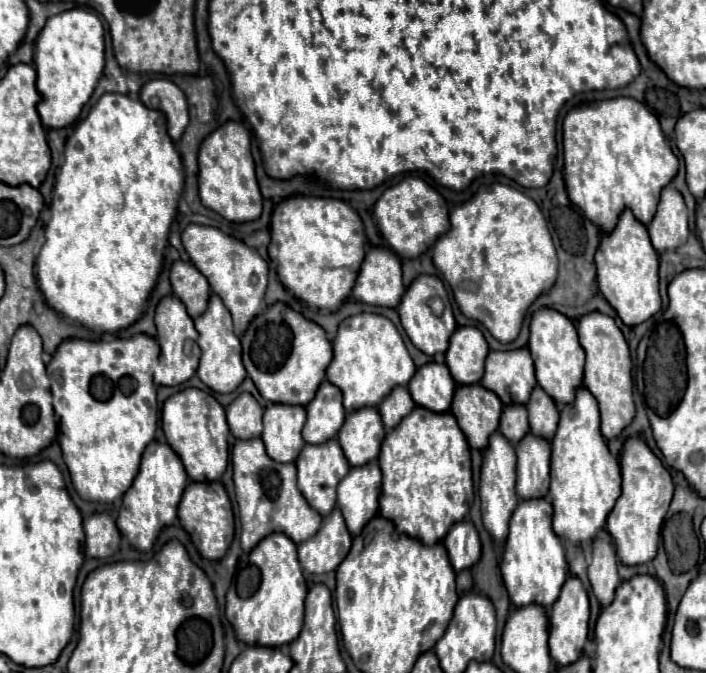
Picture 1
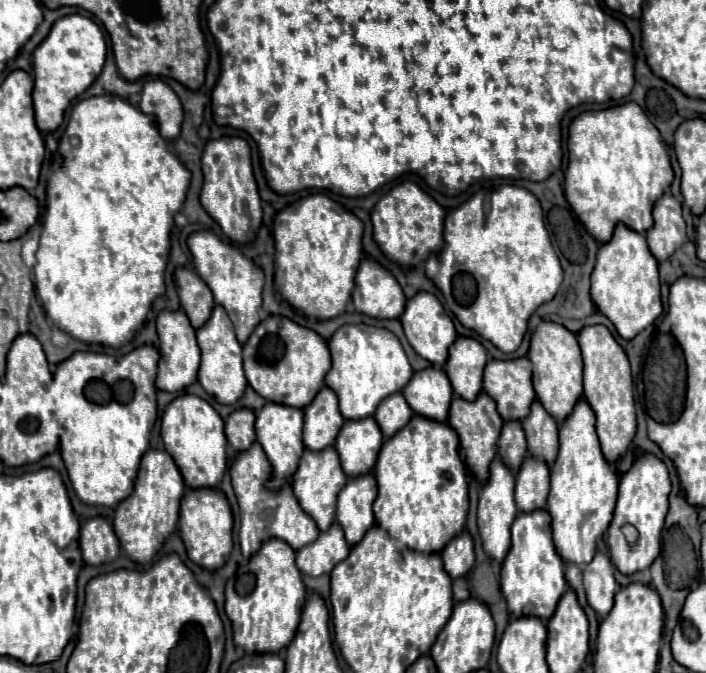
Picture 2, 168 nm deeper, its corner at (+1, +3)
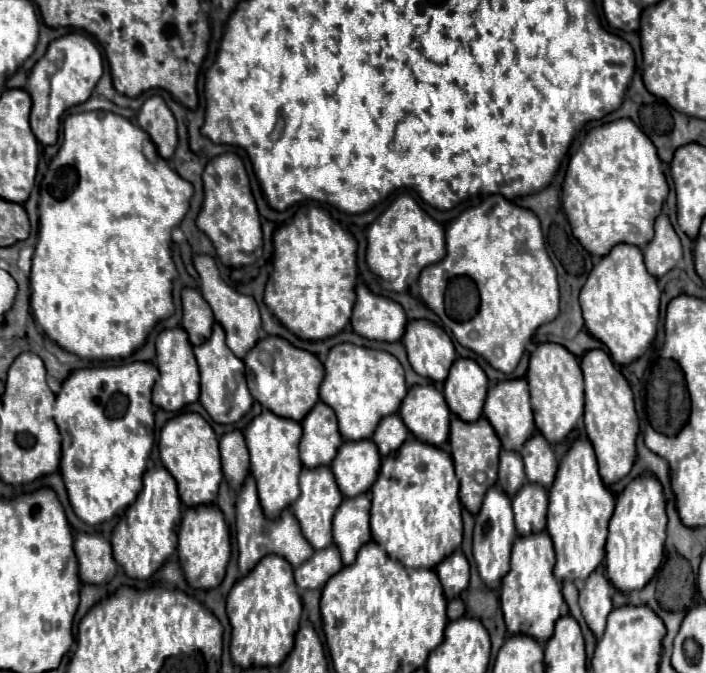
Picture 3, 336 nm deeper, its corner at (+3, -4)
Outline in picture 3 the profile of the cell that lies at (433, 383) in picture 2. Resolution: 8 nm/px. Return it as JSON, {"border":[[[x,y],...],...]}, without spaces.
{"border":[[[411,386],[399,416],[415,438],[431,442],[433,446],[443,446],[449,437],[451,412],[443,394],[433,386]]]}

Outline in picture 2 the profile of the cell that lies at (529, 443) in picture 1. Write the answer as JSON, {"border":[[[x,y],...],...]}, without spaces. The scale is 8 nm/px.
{"border":[[[527,455],[525,463],[521,465],[521,469],[517,473],[517,485],[515,485],[517,509],[523,513],[545,509],[547,493],[549,493],[547,463]]]}

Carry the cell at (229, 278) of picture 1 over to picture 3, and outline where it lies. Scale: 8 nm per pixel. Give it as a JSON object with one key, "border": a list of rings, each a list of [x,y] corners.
{"border":[[[199,254],[193,258],[193,266],[199,272],[199,280],[201,280],[201,294],[203,298],[209,302],[215,320],[223,326],[225,334],[227,334],[227,346],[233,350],[233,354],[237,358],[243,358],[259,340],[259,328],[261,328],[261,316],[259,316],[259,308],[257,302],[251,296],[243,296],[241,292],[237,292],[235,288],[231,288],[223,278],[221,272],[215,264],[215,260],[207,254]]]}

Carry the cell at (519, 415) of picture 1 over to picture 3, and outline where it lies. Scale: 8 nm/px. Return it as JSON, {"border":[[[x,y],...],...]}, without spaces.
{"border":[[[501,450],[497,484],[507,496],[515,496],[515,492],[525,484],[525,468],[517,450]]]}

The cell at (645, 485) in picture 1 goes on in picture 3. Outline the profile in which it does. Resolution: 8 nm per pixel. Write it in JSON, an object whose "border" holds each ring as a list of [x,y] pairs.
{"border":[[[639,476],[631,480],[625,490],[617,496],[615,514],[609,524],[607,536],[607,578],[617,590],[641,590],[657,572],[663,562],[663,542],[665,542],[665,498],[663,488],[655,476]]]}

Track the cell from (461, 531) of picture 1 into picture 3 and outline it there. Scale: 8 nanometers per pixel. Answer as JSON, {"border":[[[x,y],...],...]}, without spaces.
{"border":[[[455,550],[455,554],[439,562],[435,572],[443,584],[447,600],[457,598],[469,586],[469,562],[461,550]]]}

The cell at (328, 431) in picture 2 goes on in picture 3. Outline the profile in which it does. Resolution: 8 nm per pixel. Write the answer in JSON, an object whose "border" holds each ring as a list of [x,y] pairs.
{"border":[[[317,402],[307,418],[301,422],[303,438],[299,444],[301,462],[305,468],[329,466],[341,446],[343,438],[337,430],[337,418],[331,406]]]}

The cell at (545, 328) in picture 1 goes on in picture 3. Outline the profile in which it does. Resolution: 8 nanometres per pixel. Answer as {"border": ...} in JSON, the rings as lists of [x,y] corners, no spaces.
{"border":[[[543,342],[529,358],[527,382],[531,390],[531,406],[537,430],[551,444],[565,440],[583,416],[583,374],[579,368],[579,358],[561,344]]]}

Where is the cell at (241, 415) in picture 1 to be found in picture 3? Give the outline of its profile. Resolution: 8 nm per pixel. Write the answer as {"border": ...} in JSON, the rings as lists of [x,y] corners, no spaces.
{"border":[[[231,430],[221,436],[219,440],[219,452],[221,452],[221,464],[223,474],[227,480],[231,480],[233,488],[239,490],[243,478],[249,472],[249,458],[247,458],[247,442],[241,430]]]}

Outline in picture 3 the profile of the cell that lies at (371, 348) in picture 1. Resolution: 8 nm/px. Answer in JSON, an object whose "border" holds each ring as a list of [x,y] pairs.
{"border":[[[349,342],[337,344],[329,350],[325,360],[325,380],[321,384],[319,396],[335,410],[339,432],[345,440],[371,438],[375,426],[379,424],[379,418],[395,414],[405,394],[405,372],[393,354],[385,350],[355,346]]]}

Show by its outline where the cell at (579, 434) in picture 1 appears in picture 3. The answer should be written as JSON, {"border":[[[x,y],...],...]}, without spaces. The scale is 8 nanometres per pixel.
{"border":[[[577,440],[561,458],[555,482],[549,488],[549,512],[545,530],[555,546],[555,576],[559,580],[585,580],[601,564],[605,556],[607,526],[613,510],[615,498],[599,476],[591,442]]]}

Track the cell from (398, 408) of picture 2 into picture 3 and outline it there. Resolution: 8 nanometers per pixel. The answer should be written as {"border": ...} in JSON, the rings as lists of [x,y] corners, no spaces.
{"border":[[[389,414],[387,418],[381,418],[381,422],[379,422],[371,440],[377,444],[379,454],[387,456],[387,454],[395,452],[407,440],[407,436],[409,436],[409,430],[403,424],[401,416]]]}

